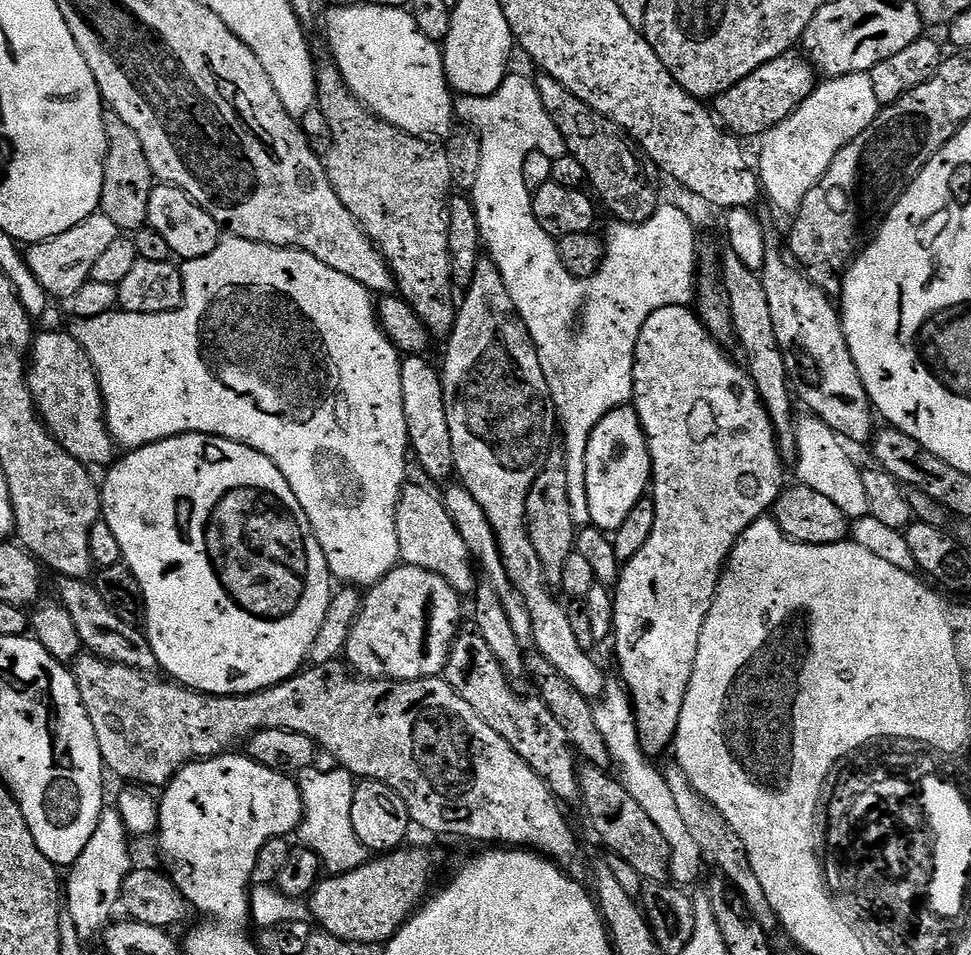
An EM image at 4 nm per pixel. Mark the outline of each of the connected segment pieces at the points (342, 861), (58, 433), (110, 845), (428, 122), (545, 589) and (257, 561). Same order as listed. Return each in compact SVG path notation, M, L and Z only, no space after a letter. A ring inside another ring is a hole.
M313 766L299 773L304 818L300 821L298 836L304 839L301 840L303 847L318 854L325 873L339 874L362 866L369 859L370 853L362 846L362 842L358 842L354 834L354 822L351 821L351 806L356 789L354 777L339 766L333 769L333 772L323 772L320 766Z
M71 331L44 332L32 341L30 359L26 364L26 379L37 413L43 427L57 440L61 448L65 448L74 459L86 466L104 464L108 466L117 459L118 445L113 440L108 422L104 418L104 396L100 393L100 383L96 377L94 366L86 354L86 350L76 340Z
M114 806L105 807L86 849L71 865L70 882L66 884L66 910L67 913L69 910L77 932L84 938L97 935L111 921L110 916L116 904L119 905L124 880L134 866L128 843L130 837L121 815Z
M382 2L352 4L349 8L334 9L328 16L328 24L332 27L334 63L346 86L373 116L411 136L444 138L449 135L453 125L452 112L448 109L450 87L444 75L443 51L437 41L428 40L426 34L418 30L411 11L403 7L391 8Z
M480 258L477 262L477 268L474 270L474 278L470 282L468 288L463 293L464 301L459 301L456 309L456 325L452 328L451 336L447 337L448 353L444 356L444 368L442 364L442 379L444 381L444 401L446 402L446 422L450 422L450 443L454 445L454 466L456 467L455 475L460 476L459 483L466 489L470 490L470 494L474 498L474 502L478 502L478 506L482 506L482 510L486 514L486 518L490 522L490 526L496 535L498 550L502 556L502 562L506 566L506 574L508 575L508 583L522 598L522 602L526 604L526 610L530 612L530 630L532 631L531 643L536 644L535 651L546 658L546 662L550 662L550 666L554 666L554 670L558 670L558 674L562 674L562 678L566 678L566 682L570 682L570 686L574 686L574 690L578 690L578 694L582 694L588 700L595 701L597 698L603 697L606 677L604 672L591 660L589 649L582 647L578 642L578 638L574 635L574 630L570 626L570 618L568 617L567 607L552 597L553 589L547 580L544 579L544 567L542 562L538 562L538 550L534 550L534 542L530 542L530 534L528 533L528 523L526 522L526 498L530 494L530 490L534 486L534 482L538 478L538 474L544 468L544 464L548 461L548 456L554 450L552 439L558 436L558 417L556 415L556 407L552 401L552 395L548 389L546 382L546 374L542 374L542 362L538 362L538 350L534 346L534 342L530 338L530 334L526 330L526 326L522 322L522 318L518 314L518 310L514 306L514 302L510 298L510 294L506 290L506 282L502 278L502 274L498 270L498 266L490 258Z
M191 432L131 449L121 455L107 472L108 477L104 484L102 480L100 488L102 521L114 530L123 563L128 565L134 578L138 578L138 586L142 586L144 620L148 624L146 635L156 655L157 665L165 668L175 683L194 692L203 692L205 696L248 696L251 692L273 688L301 671L308 660L310 646L314 646L314 638L318 638L318 630L322 630L322 618L326 618L326 610L334 595L334 577L328 569L326 554L322 554L322 546L312 533L306 510L302 510L294 490L290 490L290 482L282 478L282 470L278 470L266 454L248 444Z

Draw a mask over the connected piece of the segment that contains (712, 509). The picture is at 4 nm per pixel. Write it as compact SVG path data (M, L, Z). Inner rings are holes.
M671 304L666 306L662 310L654 310L654 314L650 314L650 318L646 318L646 326L642 326L642 330L638 334L638 346L636 347L636 361L634 362L634 390L632 391L631 403L636 409L638 418L640 419L640 425L642 430L646 434L646 442L648 443L648 449L650 450L650 458L652 459L652 483L650 485L650 499L654 502L656 507L656 517L654 518L654 531L650 534L650 538L646 542L646 546L642 546L642 550L638 550L638 554L634 554L634 558L630 558L628 563L623 565L620 570L620 581L616 584L614 589L614 622L612 627L614 629L614 641L616 640L616 658L620 662L620 674L624 678L622 679L623 687L626 689L628 696L632 702L632 711L634 713L634 719L636 722L636 735L640 737L640 751L644 753L648 758L655 758L654 756L660 756L664 751L673 747L676 739L676 731L678 730L678 722L684 719L684 703L686 702L686 690L690 686L690 678L694 674L694 662L698 658L698 638L702 638L702 626L706 622L706 614L710 614L710 606L714 602L714 594L716 593L716 587L720 584L720 573L723 572L725 564L728 563L728 555L732 552L733 546L738 542L738 538L742 535L753 522L760 519L761 516L765 515L775 505L776 500L781 494L782 489L785 487L786 481L784 481L784 468L785 465L782 463L782 457L780 455L779 447L776 443L776 431L772 425L772 419L770 414L766 410L766 406L760 400L758 390L754 386L751 376L748 375L747 371L743 367L740 368L723 352L721 341L715 340L704 329L704 324L700 321L699 315L691 307L682 304Z

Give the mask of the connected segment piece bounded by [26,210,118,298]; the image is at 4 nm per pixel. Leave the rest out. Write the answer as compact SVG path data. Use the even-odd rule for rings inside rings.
M98 210L90 218L78 222L78 226L66 230L66 234L58 234L54 238L27 245L26 259L34 278L42 282L49 297L71 298L85 291L86 285L92 280L94 262L98 262L98 257L115 242L117 235L118 229L114 222L110 222L110 218L106 218Z

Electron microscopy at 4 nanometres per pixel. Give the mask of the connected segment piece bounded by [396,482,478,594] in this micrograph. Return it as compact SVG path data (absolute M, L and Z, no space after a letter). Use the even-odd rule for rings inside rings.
M405 483L396 507L396 529L403 563L437 572L458 593L475 593L478 581L472 555L466 542L462 542L462 534L458 534L458 528L454 526L450 514L444 508L443 499L437 493L435 496L430 489L423 488L420 484Z

